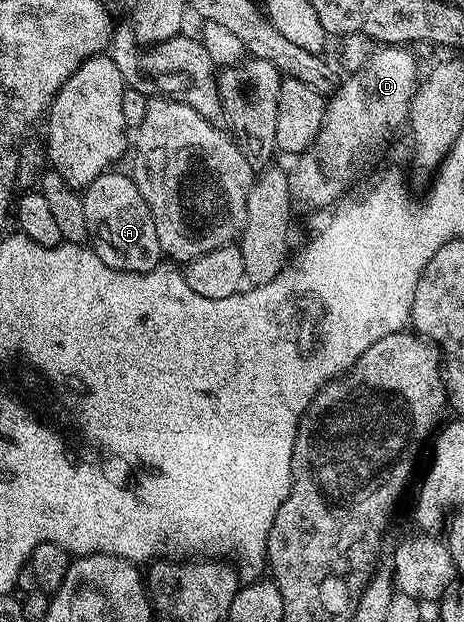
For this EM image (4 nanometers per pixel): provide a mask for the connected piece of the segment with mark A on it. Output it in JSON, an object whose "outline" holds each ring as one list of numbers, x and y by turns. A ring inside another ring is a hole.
{"outline":[[109,169,102,172,98,177,94,177,91,185,83,188,82,202,86,235,90,240,92,250,106,265,119,271,149,271,161,266,162,263,158,229,154,229,154,217,138,189,138,185,132,180,131,174,124,172,123,175,122,172,116,170,120,169]]}

